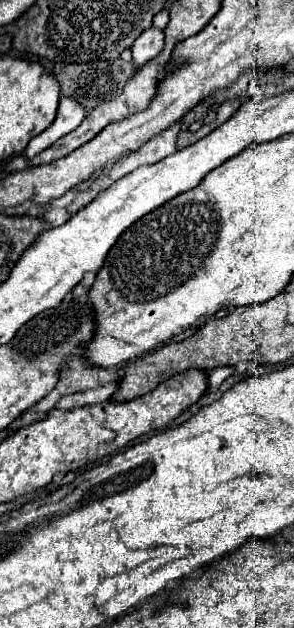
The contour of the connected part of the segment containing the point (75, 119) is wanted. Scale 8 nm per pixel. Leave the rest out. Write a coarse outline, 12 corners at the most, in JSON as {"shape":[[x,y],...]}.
{"shape":[[61,96],[55,122],[23,150],[33,158],[85,120],[75,98]]}

